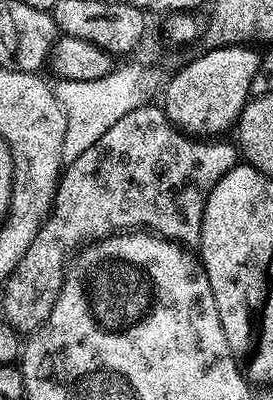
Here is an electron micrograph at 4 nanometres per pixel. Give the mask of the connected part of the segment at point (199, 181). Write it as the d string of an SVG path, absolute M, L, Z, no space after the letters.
M149 102L132 110L124 120L113 123L88 150L61 169L50 213L24 254L26 260L46 260L46 272L54 272L54 276L26 276L26 264L21 264L22 272L18 272L18 276L22 276L22 284L60 284L58 270L64 263L62 252L73 253L91 242L131 230L145 230L181 246L201 245L208 194L212 194L216 182L239 163L239 149L231 141L230 145L222 140L226 138L195 138L183 132L166 117L161 107L154 106Z

